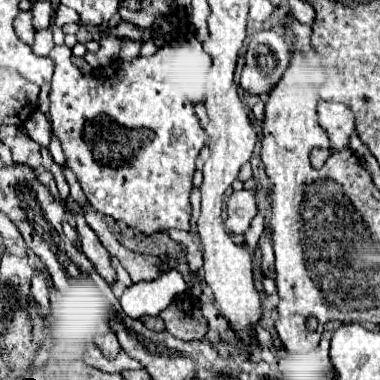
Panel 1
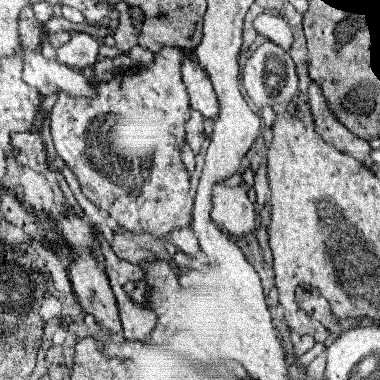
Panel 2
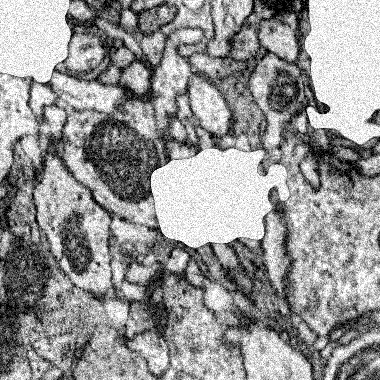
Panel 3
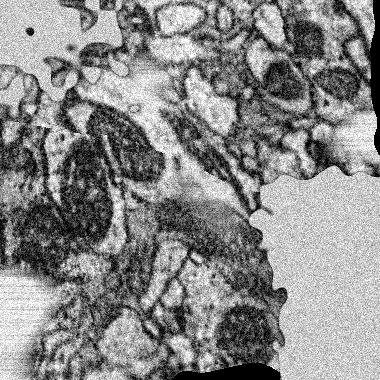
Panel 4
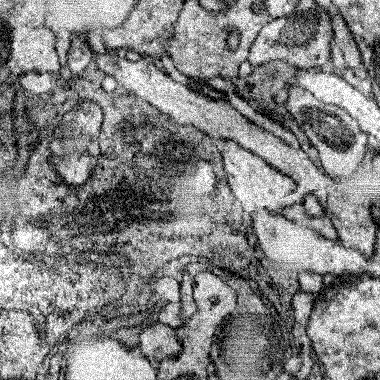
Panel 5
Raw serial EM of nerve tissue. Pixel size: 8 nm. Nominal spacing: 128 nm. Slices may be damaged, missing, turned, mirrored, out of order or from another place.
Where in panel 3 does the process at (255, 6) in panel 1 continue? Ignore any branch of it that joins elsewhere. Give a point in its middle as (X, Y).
(276, 38)

